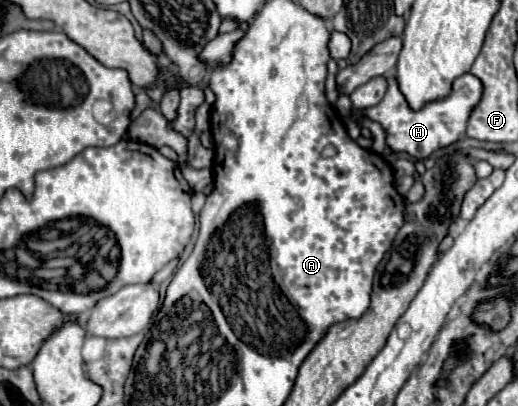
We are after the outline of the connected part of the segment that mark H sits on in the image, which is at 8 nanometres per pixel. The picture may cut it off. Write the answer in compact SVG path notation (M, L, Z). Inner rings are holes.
M464 73L452 83L452 91L448 93L448 97L438 99L438 101L430 101L422 109L414 111L408 105L402 91L398 89L396 77L388 77L387 82L386 95L378 105L370 107L366 111L352 111L352 115L346 119L348 135L352 139L360 137L360 129L356 125L356 119L366 115L372 121L378 121L382 125L382 129L386 131L386 137L390 139L390 149L392 151L404 151L404 153L408 153L408 155L412 155L416 159L426 159L434 151L438 151L442 147L448 147L454 141L458 141L466 131L470 113L474 111L474 107L480 103L480 97L482 97L482 81L478 77L474 77L472 73Z

